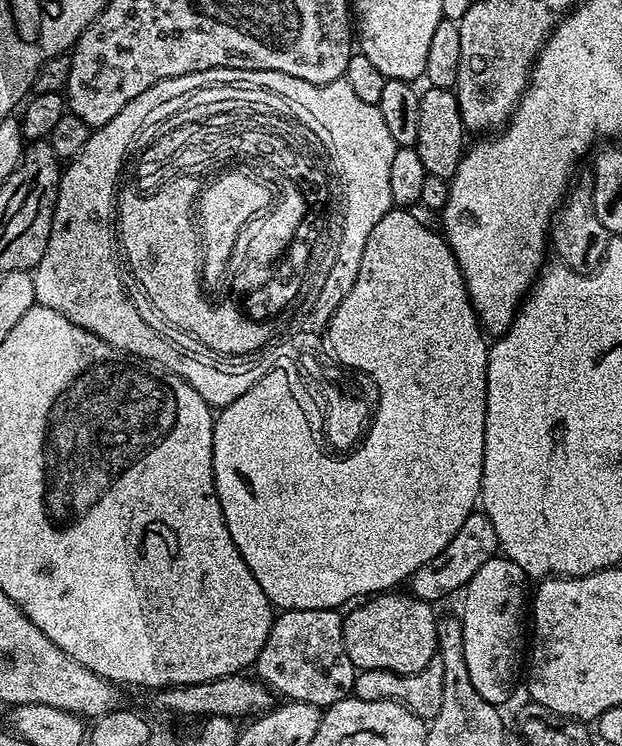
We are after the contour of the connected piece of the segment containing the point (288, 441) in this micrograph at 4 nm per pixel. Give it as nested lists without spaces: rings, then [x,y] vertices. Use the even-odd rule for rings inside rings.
[[[393,206],[384,215],[382,222],[378,222],[378,226],[370,230],[366,250],[362,250],[362,266],[358,266],[358,278],[354,278],[350,294],[342,298],[342,306],[338,306],[338,310],[332,313],[332,321],[326,329],[330,343],[336,344],[338,358],[349,356],[350,362],[362,362],[365,368],[374,370],[376,380],[379,380],[384,388],[384,405],[381,416],[376,419],[374,438],[370,438],[360,456],[355,456],[351,462],[336,464],[324,461],[324,458],[318,455],[312,440],[304,436],[302,418],[298,418],[297,411],[290,402],[289,389],[293,386],[293,381],[288,379],[283,372],[285,369],[280,366],[273,372],[268,372],[266,378],[258,378],[258,383],[250,386],[250,390],[246,390],[242,398],[234,398],[234,402],[219,409],[212,425],[212,473],[222,514],[230,530],[230,538],[234,538],[234,546],[238,546],[246,566],[250,566],[250,574],[258,578],[262,594],[266,594],[269,604],[277,609],[340,610],[343,609],[343,604],[351,605],[361,598],[395,589],[403,580],[404,583],[411,581],[412,575],[422,566],[426,566],[426,562],[442,554],[450,538],[458,534],[462,522],[466,522],[471,512],[477,511],[486,438],[486,365],[490,344],[485,333],[480,331],[480,320],[471,308],[472,303],[468,297],[466,282],[462,278],[462,270],[447,240],[437,229],[435,232],[434,229],[427,228],[414,213],[415,211]]]

